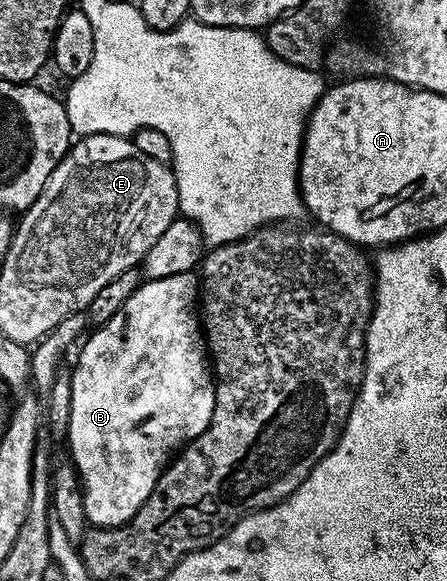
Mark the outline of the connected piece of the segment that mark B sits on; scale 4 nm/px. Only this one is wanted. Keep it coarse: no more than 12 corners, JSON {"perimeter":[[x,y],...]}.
{"perimeter":[[195,273],[81,345],[66,441],[89,525],[126,524],[210,424]]}

